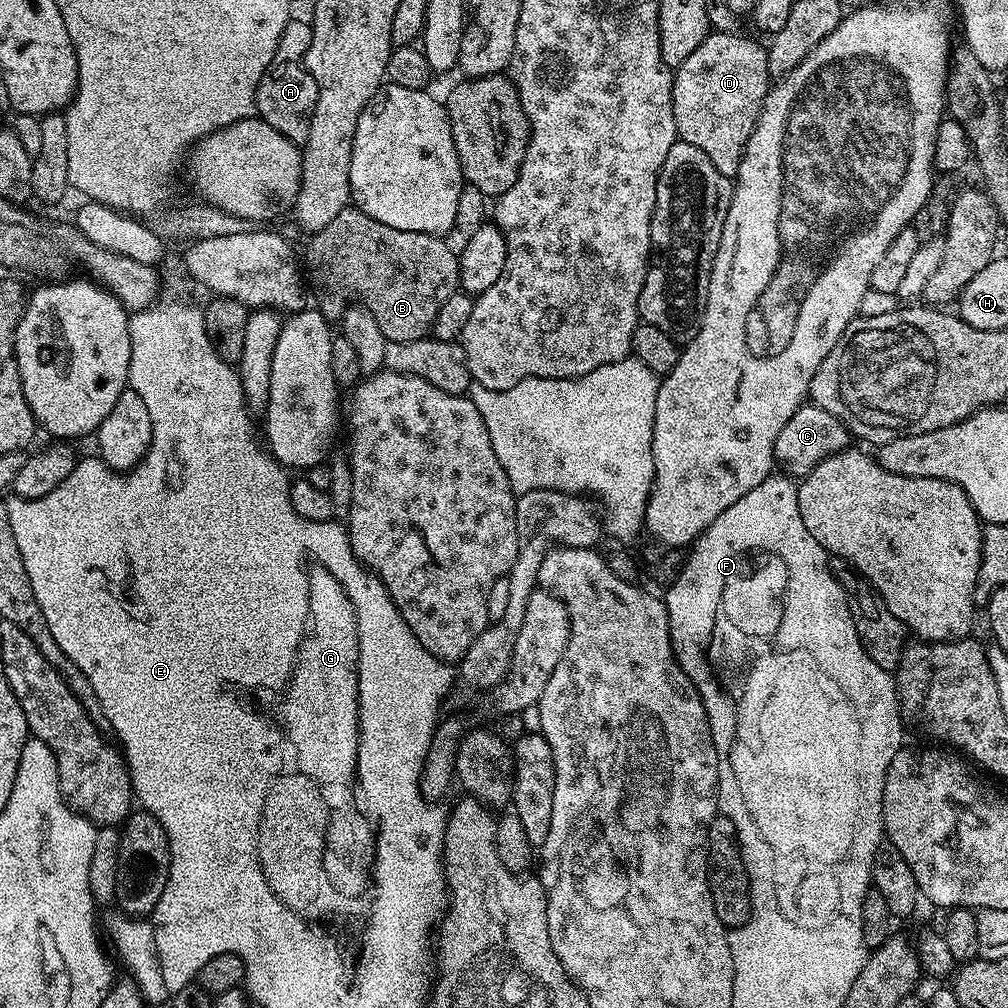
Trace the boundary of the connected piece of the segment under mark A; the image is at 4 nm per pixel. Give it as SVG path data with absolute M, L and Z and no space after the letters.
M289 19L286 30L278 42L278 50L274 50L270 66L256 91L255 115L274 126L278 134L290 138L290 142L298 146L304 145L306 138L310 138L310 122L314 106L318 102L318 86L304 61L310 50L311 41L311 23L307 19Z

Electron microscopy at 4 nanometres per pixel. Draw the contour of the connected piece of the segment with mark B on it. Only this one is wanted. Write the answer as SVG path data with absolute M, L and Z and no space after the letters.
M355 206L343 208L334 222L311 233L309 240L308 249L302 252L302 268L307 283L316 291L318 311L329 322L336 322L349 304L359 302L374 314L388 341L425 339L438 310L442 310L442 302L460 288L460 258L450 250L447 239L382 226Z

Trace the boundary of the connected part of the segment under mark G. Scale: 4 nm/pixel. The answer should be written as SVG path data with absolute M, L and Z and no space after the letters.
M325 568L313 569L308 572L306 589L306 612L312 615L312 628L310 624L310 634L305 635L300 645L292 678L283 693L278 724L291 751L292 748L296 751L301 773L321 786L326 782L352 784L360 745L358 622L354 606L338 578Z

